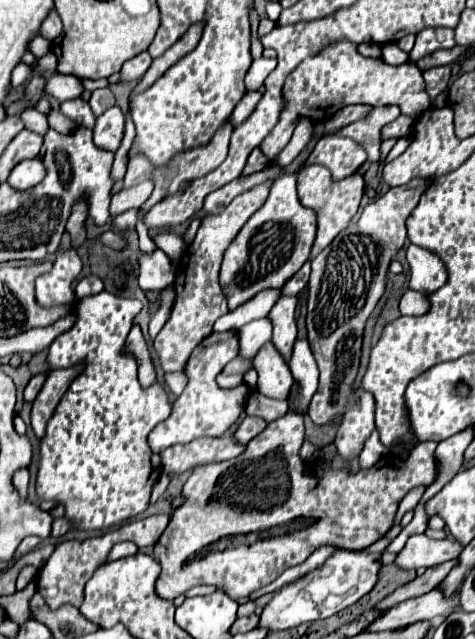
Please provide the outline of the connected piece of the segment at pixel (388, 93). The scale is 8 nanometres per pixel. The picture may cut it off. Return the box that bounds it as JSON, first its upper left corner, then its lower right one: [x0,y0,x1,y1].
[261,43,431,157]

